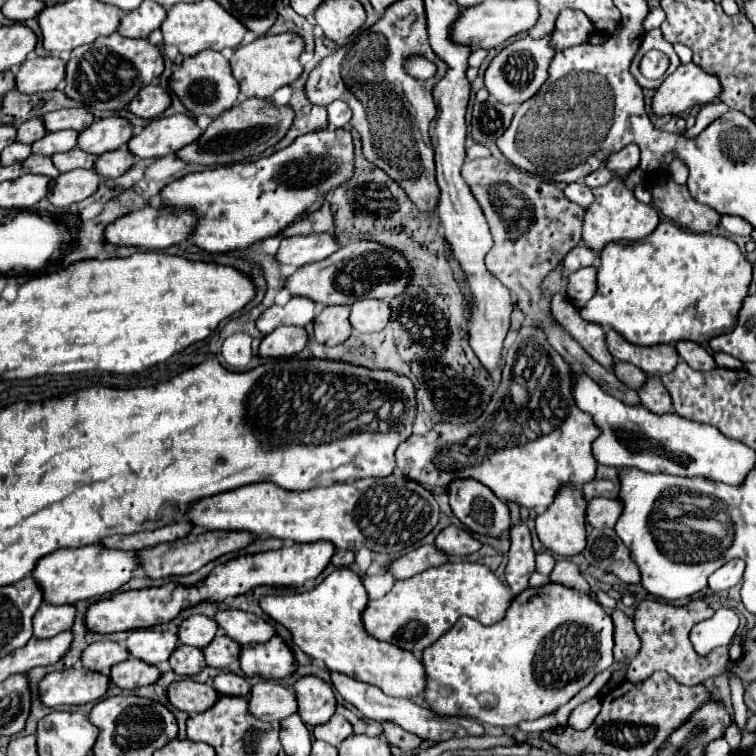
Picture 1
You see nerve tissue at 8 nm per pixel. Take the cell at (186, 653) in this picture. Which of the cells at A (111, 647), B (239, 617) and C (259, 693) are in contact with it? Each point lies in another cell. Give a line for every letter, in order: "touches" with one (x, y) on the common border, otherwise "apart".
A: apart
B: apart
C: apart

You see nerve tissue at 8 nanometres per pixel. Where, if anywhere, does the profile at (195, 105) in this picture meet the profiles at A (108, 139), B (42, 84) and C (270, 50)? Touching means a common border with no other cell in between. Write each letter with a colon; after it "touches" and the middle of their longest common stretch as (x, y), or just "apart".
A: apart
B: apart
C: touches (234, 76)

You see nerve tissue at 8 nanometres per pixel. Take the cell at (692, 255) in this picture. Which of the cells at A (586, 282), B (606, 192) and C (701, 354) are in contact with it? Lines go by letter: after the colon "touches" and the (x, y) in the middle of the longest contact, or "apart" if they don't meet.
A: touches (595, 289)
B: touches (630, 240)
C: touches (689, 340)

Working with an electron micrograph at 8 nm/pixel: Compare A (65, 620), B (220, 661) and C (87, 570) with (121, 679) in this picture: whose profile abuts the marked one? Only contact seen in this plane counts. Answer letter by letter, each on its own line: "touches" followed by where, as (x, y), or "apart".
A: apart
B: apart
C: apart

